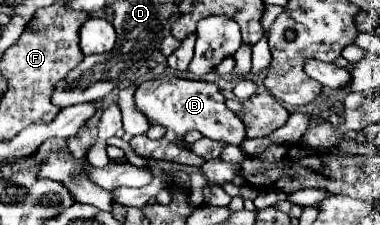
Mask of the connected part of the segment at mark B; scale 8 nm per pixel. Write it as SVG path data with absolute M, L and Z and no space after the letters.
M171 75L143 81L135 91L135 107L147 117L151 127L159 125L165 129L165 135L161 139L149 139L147 133L131 139L129 145L139 157L195 165L202 168L211 183L231 181L238 174L236 165L225 162L221 158L204 161L200 157L195 157L191 149L181 145L189 131L199 131L209 139L227 141L229 145L241 145L241 141L245 139L245 125L233 111L227 109L225 97L217 83L181 79L181 77L171 77Z

